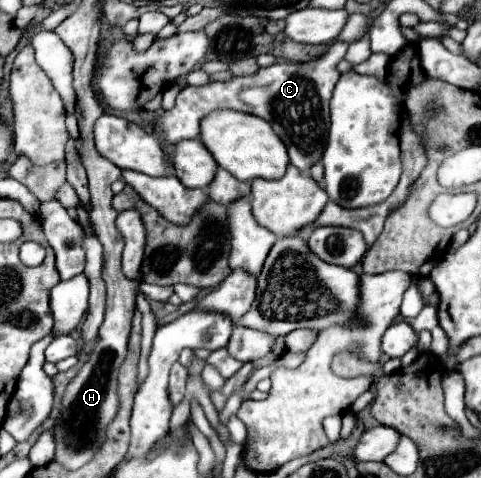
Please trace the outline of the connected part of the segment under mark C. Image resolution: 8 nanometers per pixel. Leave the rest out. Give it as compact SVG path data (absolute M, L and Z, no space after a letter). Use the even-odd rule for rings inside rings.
M338 38L334 44L330 44L326 54L310 62L298 62L298 64L276 62L268 68L260 68L252 76L244 76L244 78L236 76L228 82L212 82L206 86L186 86L176 96L174 108L166 110L164 116L156 120L154 132L158 136L164 136L168 146L174 146L184 138L198 138L200 134L198 124L208 112L218 108L242 110L268 120L274 132L286 144L290 164L294 164L300 172L308 172L314 164L320 162L328 142L330 96L332 96L334 84L340 78L340 72L336 70L336 66L344 58L348 46L350 46L348 42Z

